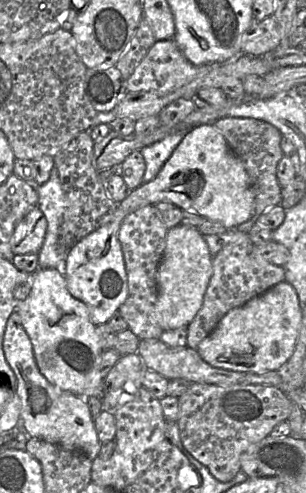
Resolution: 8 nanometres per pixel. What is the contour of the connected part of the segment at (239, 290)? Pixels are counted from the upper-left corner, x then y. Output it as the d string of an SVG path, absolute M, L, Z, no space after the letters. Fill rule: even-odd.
M235 230L235 234L236 241L224 244L212 258L212 275L203 297L202 306L187 325L186 347L196 350L198 344L211 333L228 311L243 305L277 283L285 281L284 267L273 265L261 256L254 255L254 244L248 233Z

